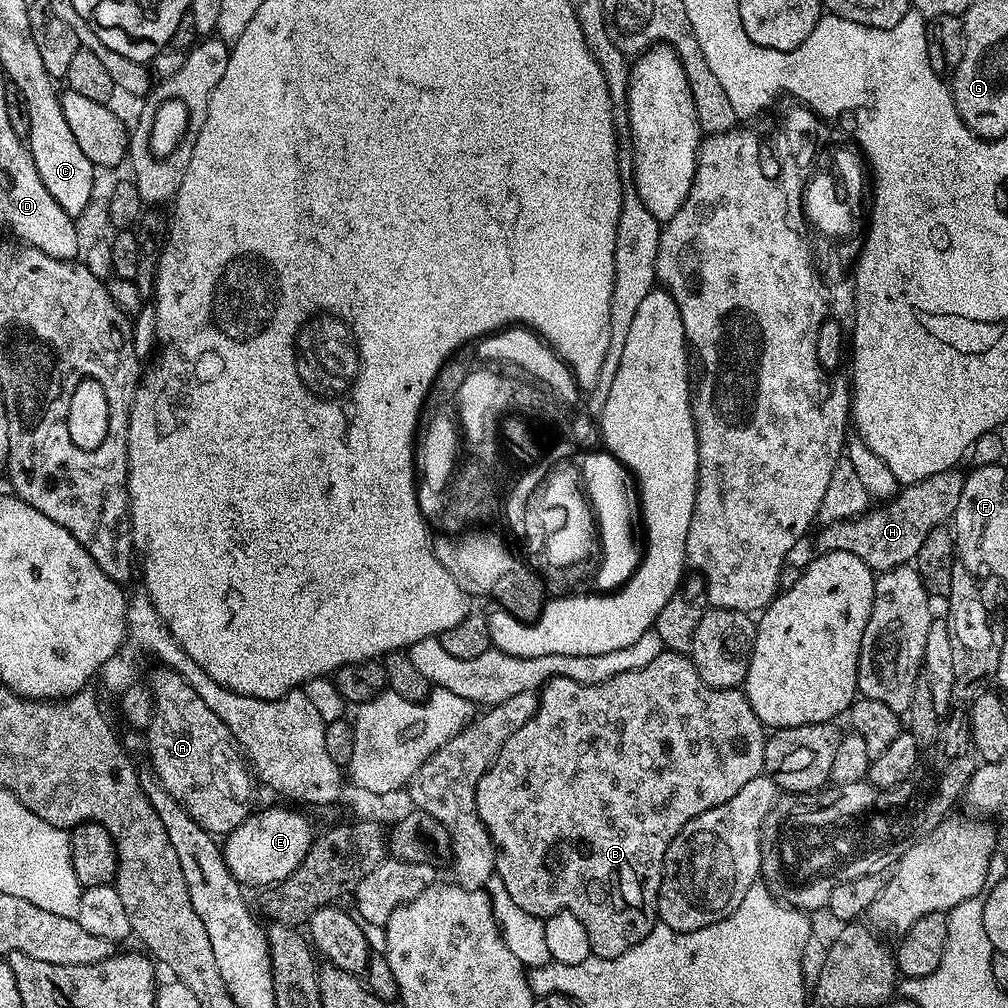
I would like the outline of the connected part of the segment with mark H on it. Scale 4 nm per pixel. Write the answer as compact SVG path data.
M956 468L940 471L929 479L905 485L887 504L869 509L855 520L823 525L812 540L817 553L854 554L878 574L913 561L930 533L949 523L957 512L965 477L959 472Z

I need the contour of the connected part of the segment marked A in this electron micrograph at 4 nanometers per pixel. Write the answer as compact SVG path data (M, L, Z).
M156 666L152 677L146 680L146 685L153 696L153 718L148 728L148 760L152 763L151 775L208 832L213 834L227 834L233 832L246 817L254 811L252 805L252 784L254 776L250 771L250 765L235 738L226 730L226 722L194 694L190 682L182 678L177 672L163 666Z

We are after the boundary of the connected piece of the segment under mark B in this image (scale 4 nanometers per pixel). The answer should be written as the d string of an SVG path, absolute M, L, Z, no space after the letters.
M667 650L660 653L650 666L642 666L638 670L626 670L626 674L618 674L606 682L583 684L570 678L550 678L538 692L538 707L534 718L522 726L522 730L514 730L510 738L502 746L502 750L494 758L494 762L482 774L476 787L476 809L486 826L496 848L495 875L502 878L502 886L510 898L526 914L534 914L541 918L554 916L559 912L569 912L582 922L589 936L591 955L602 958L618 958L618 954L626 954L658 923L656 899L660 893L660 883L664 873L664 859L670 842L698 814L706 814L706 810L714 810L714 806L722 806L722 802L730 802L750 778L758 778L764 770L764 741L766 726L754 714L747 696L740 688L711 688L702 682L698 670L687 655Z

